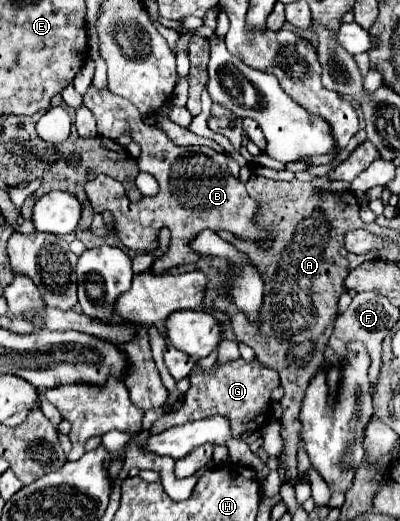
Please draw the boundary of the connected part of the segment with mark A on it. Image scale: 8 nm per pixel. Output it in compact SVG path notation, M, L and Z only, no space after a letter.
M259 176L257 182L249 182L247 184L247 192L253 200L257 200L259 206L259 214L257 218L257 226L267 226L267 230L271 230L271 244L269 248L261 248L259 244L251 244L247 238L237 238L233 232L217 232L221 238L225 238L227 242L231 242L235 248L239 248L241 252L245 252L251 262L259 268L261 276L265 278L265 326L249 326L249 320L245 320L245 316L239 310L233 310L233 306L229 306L229 302L225 302L221 298L219 292L219 284L221 284L221 276L219 272L223 270L223 262L221 260L211 260L211 258L199 258L193 264L187 266L177 266L171 272L173 274L181 274L181 272L195 272L201 270L203 274L207 274L207 290L205 290L205 306L211 308L215 306L217 310L225 310L231 318L233 330L237 334L239 342L245 342L247 346L251 346L257 354L257 360L261 360L263 366L269 366L273 370L279 372L281 376L281 388L285 390L283 398L281 398L281 406L283 406L283 416L281 416L281 438L283 438L283 450L277 456L277 470L283 482L289 482L291 486L297 484L297 444L299 444L299 410L301 410L301 402L305 398L305 390L311 382L311 378L317 374L319 358L313 358L313 362L309 362L309 366L305 366L305 370L301 370L301 366L293 364L293 358L289 358L289 346L293 346L293 342L303 342L303 338L309 338L313 342L317 342L317 352L323 352L329 334L333 330L333 322L335 322L335 312L337 312L337 300L339 296L345 292L345 276L349 274L351 268L359 266L361 262L365 262L365 256L353 256L343 248L343 238L349 230L353 228L365 228L365 222L361 222L359 218L359 202L351 192L345 194L329 194L325 190L319 190L315 186L311 186L309 182L301 182L301 180L293 180L293 182L281 182L281 180L269 180Z

